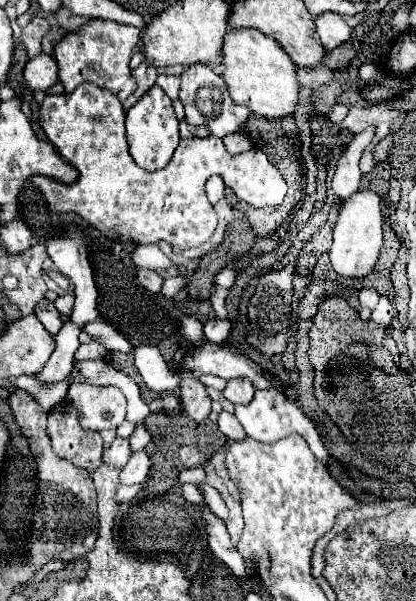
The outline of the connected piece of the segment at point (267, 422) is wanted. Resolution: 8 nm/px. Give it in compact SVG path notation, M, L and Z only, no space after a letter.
M257 390L255 398L249 406L235 406L235 416L241 422L241 426L245 428L247 436L251 436L259 442L277 442L277 440L285 438L287 434L299 434L307 440L315 458L319 458L323 464L329 460L329 452L323 446L323 442L315 430L315 424L301 412L301 408L297 408L293 402L289 402L283 394L279 394L275 390Z

